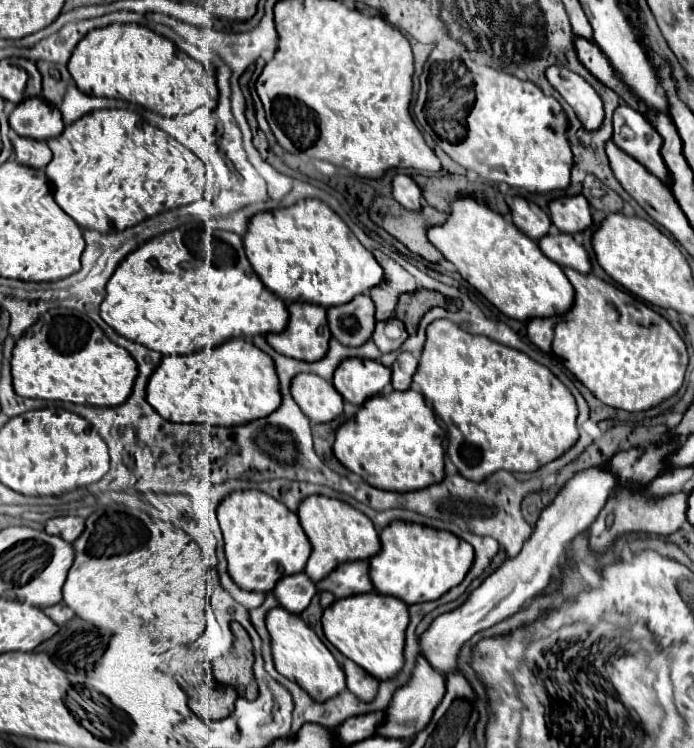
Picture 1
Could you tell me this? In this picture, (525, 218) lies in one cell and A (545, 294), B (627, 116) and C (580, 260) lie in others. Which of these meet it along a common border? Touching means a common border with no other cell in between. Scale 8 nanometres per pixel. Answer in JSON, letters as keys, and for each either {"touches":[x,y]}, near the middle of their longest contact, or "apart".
{"A":{"touches":[522,232]},"B":"apart","C":{"touches":[545,236]}}

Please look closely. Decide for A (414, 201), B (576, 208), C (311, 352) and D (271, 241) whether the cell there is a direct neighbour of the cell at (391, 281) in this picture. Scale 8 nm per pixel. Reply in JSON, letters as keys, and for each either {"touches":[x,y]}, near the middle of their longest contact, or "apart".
{"A":"apart","B":"apart","C":"apart","D":{"touches":[380,267]}}

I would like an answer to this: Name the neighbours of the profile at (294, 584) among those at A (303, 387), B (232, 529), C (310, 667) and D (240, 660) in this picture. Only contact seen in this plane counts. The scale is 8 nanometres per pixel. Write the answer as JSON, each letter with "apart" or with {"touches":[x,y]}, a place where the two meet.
{"A":"apart","B":{"touches":[285,577]},"C":{"touches":[288,610]},"D":"apart"}

